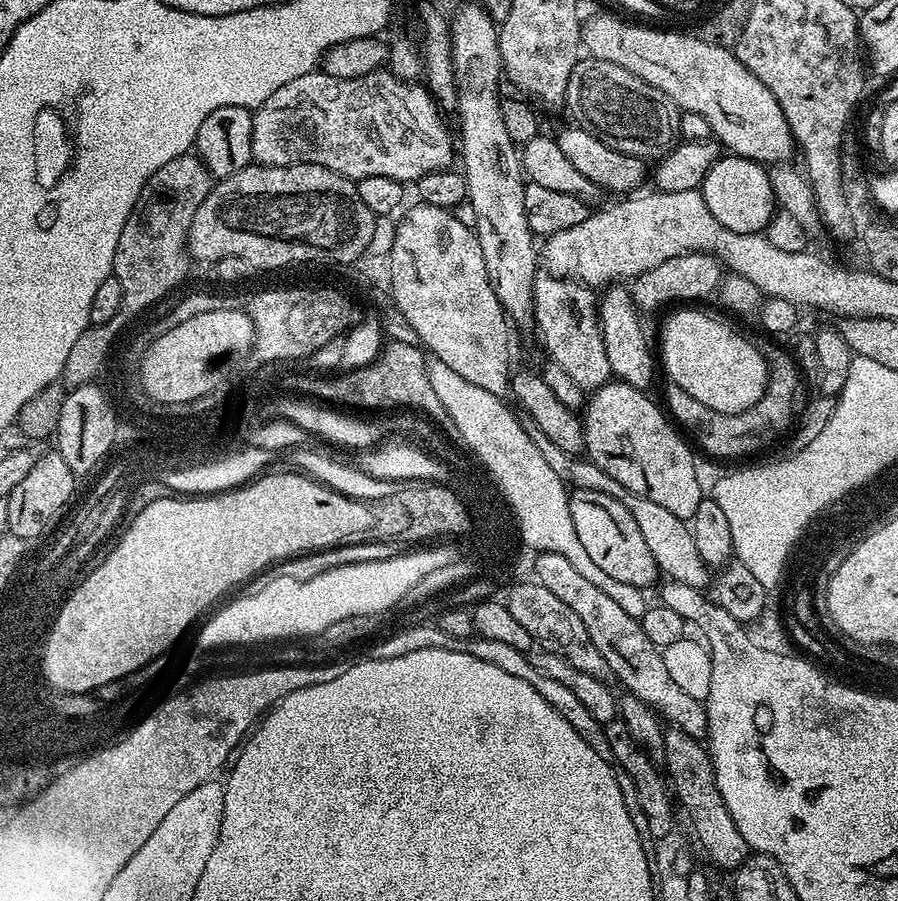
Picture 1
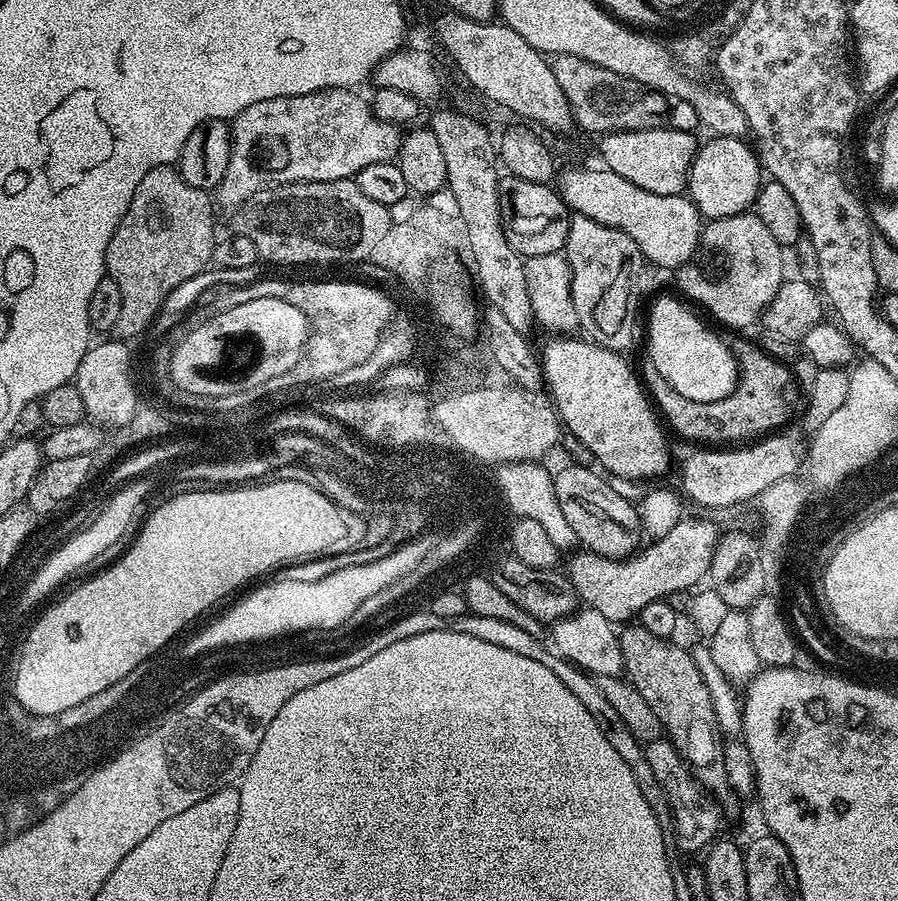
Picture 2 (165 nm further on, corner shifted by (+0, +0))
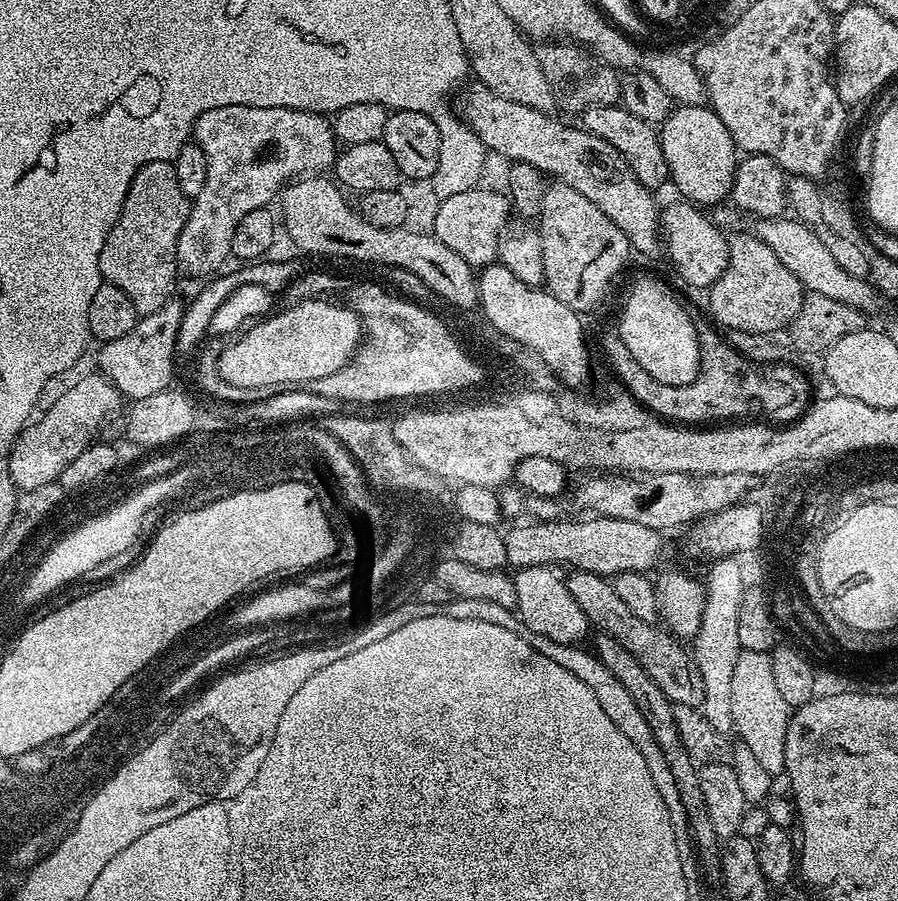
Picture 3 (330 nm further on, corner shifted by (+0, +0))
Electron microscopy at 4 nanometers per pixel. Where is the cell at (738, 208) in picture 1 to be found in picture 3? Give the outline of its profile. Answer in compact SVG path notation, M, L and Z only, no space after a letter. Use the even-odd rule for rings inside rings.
M704 104L673 107L658 131L671 183L676 183L685 201L705 206L729 199L738 163L738 149L730 130L726 130L722 118L718 118L711 107Z

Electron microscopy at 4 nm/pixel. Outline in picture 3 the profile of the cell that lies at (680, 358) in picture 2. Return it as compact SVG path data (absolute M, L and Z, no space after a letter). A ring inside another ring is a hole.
M644 276L628 292L624 309L620 312L618 331L626 350L634 354L634 362L670 386L682 386L694 382L700 372L700 347L694 330L692 312L680 305L680 300L660 280Z

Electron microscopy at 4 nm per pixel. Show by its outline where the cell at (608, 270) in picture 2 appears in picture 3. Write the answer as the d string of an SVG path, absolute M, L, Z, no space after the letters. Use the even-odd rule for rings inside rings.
M559 182L548 184L546 202L538 218L538 235L544 262L544 284L558 302L570 306L578 314L585 314L604 300L612 279L624 268L630 245L626 234L590 202L574 190Z

